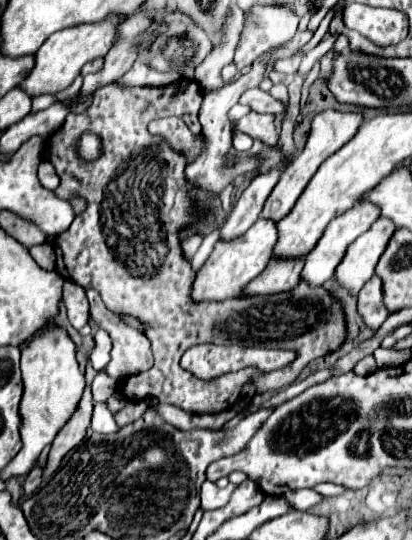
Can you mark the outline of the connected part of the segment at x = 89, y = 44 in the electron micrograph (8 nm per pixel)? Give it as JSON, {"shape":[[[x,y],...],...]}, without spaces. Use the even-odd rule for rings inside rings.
{"shape":[[[103,18],[103,22],[73,26],[67,30],[59,30],[59,34],[51,34],[51,38],[41,46],[41,50],[35,54],[35,68],[31,70],[29,78],[21,82],[21,88],[29,96],[39,94],[55,94],[63,88],[67,88],[81,72],[83,64],[103,58],[117,40],[117,26],[123,22],[123,18]]]}

